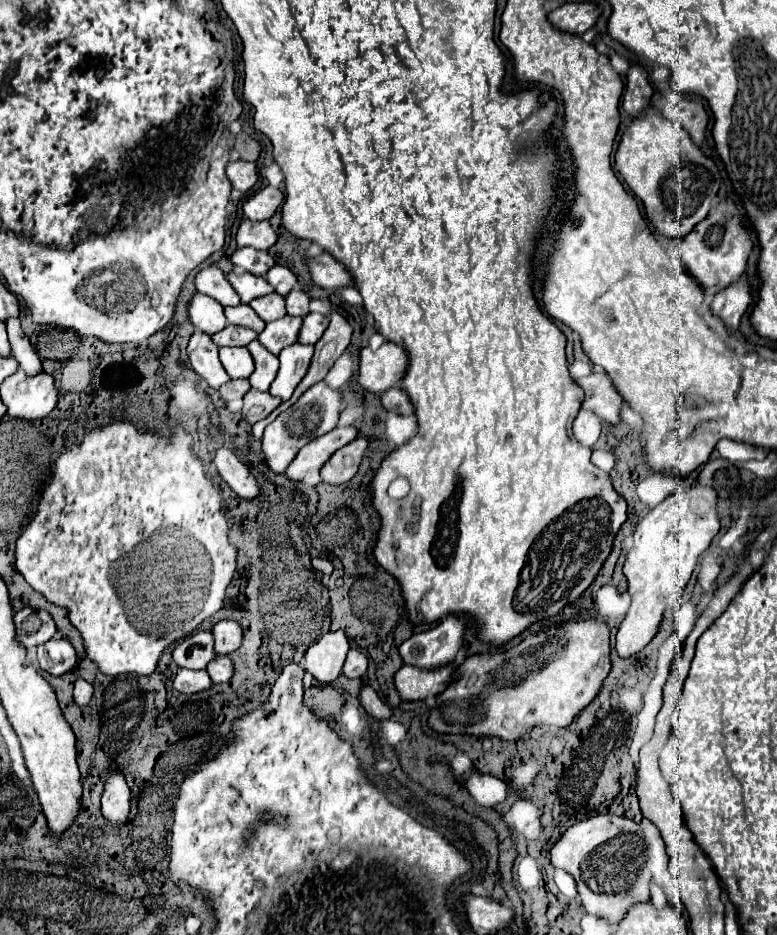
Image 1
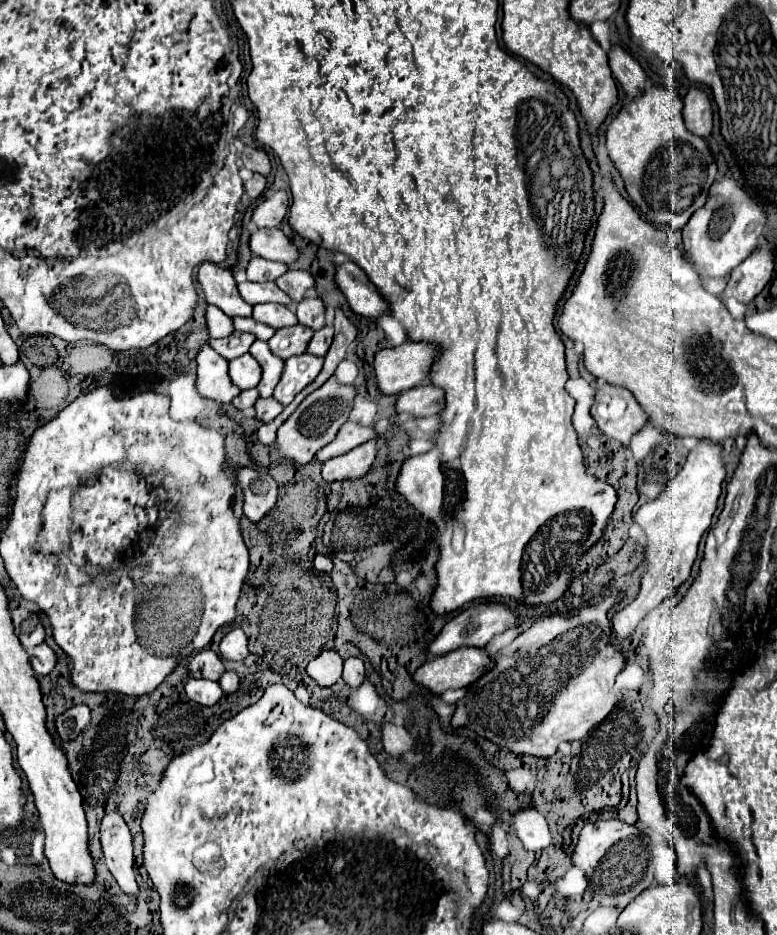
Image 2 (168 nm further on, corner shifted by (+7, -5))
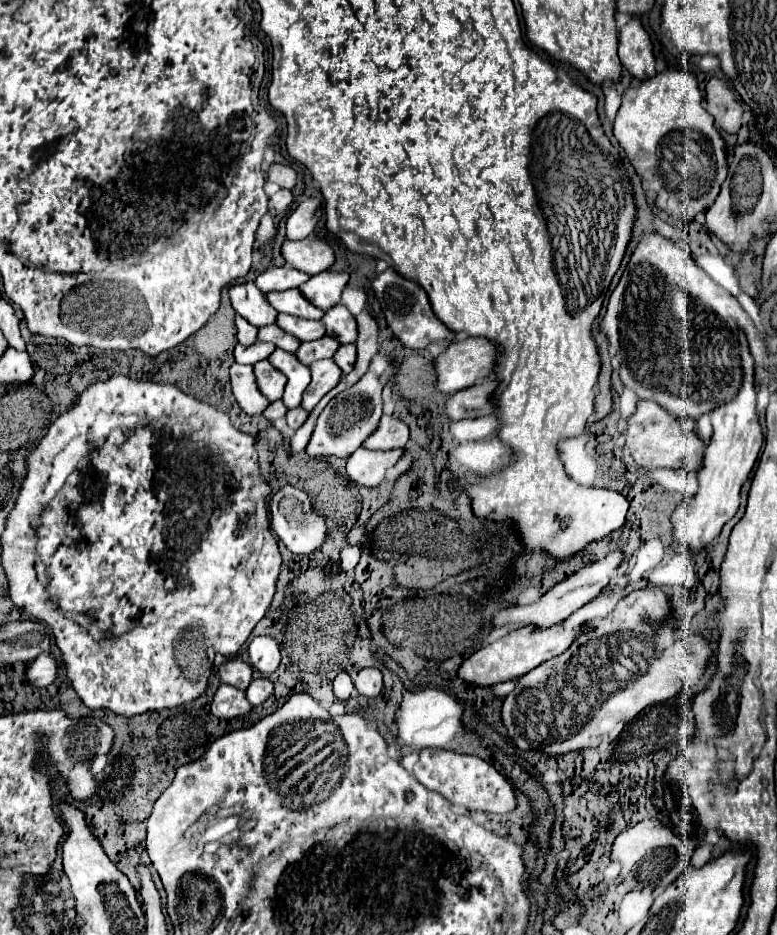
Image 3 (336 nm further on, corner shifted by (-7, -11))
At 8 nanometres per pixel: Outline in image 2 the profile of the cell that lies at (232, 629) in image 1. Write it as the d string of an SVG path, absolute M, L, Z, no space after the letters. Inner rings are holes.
M234 629L230 633L226 633L220 641L220 655L230 659L230 661L244 661L248 655L248 647L246 647L246 635L242 629Z

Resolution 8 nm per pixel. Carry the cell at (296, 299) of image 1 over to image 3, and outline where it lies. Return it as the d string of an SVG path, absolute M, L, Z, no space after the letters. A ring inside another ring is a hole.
M336 305L326 311L322 323L326 325L326 335L338 339L342 345L344 343L356 343L358 339L358 325L354 315L344 305Z

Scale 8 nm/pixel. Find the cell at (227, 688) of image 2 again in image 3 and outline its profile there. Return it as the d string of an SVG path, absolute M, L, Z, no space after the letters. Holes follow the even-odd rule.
M262 677L262 679L254 679L254 681L250 683L250 687L246 689L246 697L248 697L248 701L250 701L252 705L262 705L262 703L272 695L272 691L274 691L272 681Z

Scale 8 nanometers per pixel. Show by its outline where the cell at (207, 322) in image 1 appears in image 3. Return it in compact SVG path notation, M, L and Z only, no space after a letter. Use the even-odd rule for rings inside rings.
M236 317L236 329L238 329L238 333L236 333L236 337L238 337L238 341L242 343L242 345L252 345L252 343L256 343L258 341L258 329L254 327L254 325L250 325L244 317Z

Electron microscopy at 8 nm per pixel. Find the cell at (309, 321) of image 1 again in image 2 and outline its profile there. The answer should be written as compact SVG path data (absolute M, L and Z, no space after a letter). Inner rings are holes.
M324 325L324 329L318 329L314 333L312 343L308 343L306 351L312 353L312 355L318 355L318 357L324 357L326 351L328 351L328 347L330 347L330 343L332 343L332 337L334 337L334 329L328 327L328 325Z

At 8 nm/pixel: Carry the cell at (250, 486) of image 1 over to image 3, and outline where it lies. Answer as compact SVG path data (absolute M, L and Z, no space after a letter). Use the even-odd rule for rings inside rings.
M286 485L284 489L280 489L278 493L272 495L272 499L270 499L270 521L272 521L270 525L272 525L274 533L280 537L280 541L296 555L312 555L326 541L326 533L328 533L326 519L312 509L308 495L296 487Z

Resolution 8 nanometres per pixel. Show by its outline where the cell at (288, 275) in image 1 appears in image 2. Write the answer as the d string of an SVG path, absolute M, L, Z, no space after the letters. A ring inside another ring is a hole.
M288 271L288 273L284 273L284 277L276 279L276 285L282 291L286 291L294 303L298 303L302 299L304 291L314 287L314 279L308 271Z

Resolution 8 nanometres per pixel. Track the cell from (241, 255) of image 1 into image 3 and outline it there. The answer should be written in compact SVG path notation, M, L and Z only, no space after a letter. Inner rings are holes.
M284 265L284 267L266 269L264 273L260 273L256 277L254 283L262 293L272 293L272 291L286 291L286 289L292 289L292 287L300 287L308 279L310 279L310 275L296 271L290 265Z

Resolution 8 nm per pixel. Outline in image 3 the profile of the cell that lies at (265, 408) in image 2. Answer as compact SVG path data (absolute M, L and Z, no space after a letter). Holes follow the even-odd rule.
M302 407L290 409L288 415L286 415L286 423L288 423L290 429L298 429L298 427L308 419L308 415L310 415L310 413L308 413L306 409L302 409Z

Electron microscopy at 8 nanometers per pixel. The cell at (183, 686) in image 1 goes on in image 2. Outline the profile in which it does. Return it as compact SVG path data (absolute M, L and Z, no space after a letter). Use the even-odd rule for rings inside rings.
M188 679L184 685L184 691L186 691L188 699L192 699L200 705L214 705L224 695L220 685L214 681L208 681L208 679Z

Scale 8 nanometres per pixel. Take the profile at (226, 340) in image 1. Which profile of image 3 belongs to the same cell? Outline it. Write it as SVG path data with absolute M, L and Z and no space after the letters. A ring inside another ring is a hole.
M256 341L254 345L236 345L236 351L234 351L234 357L238 363L242 365L254 365L262 359L268 359L272 355L276 347L272 343L262 343L262 341Z

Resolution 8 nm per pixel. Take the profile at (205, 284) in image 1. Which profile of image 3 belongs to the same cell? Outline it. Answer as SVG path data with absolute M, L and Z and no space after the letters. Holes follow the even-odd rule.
M242 283L230 289L230 301L238 315L248 319L254 327L262 325L274 325L278 311L266 303L266 295L258 291L254 283Z

